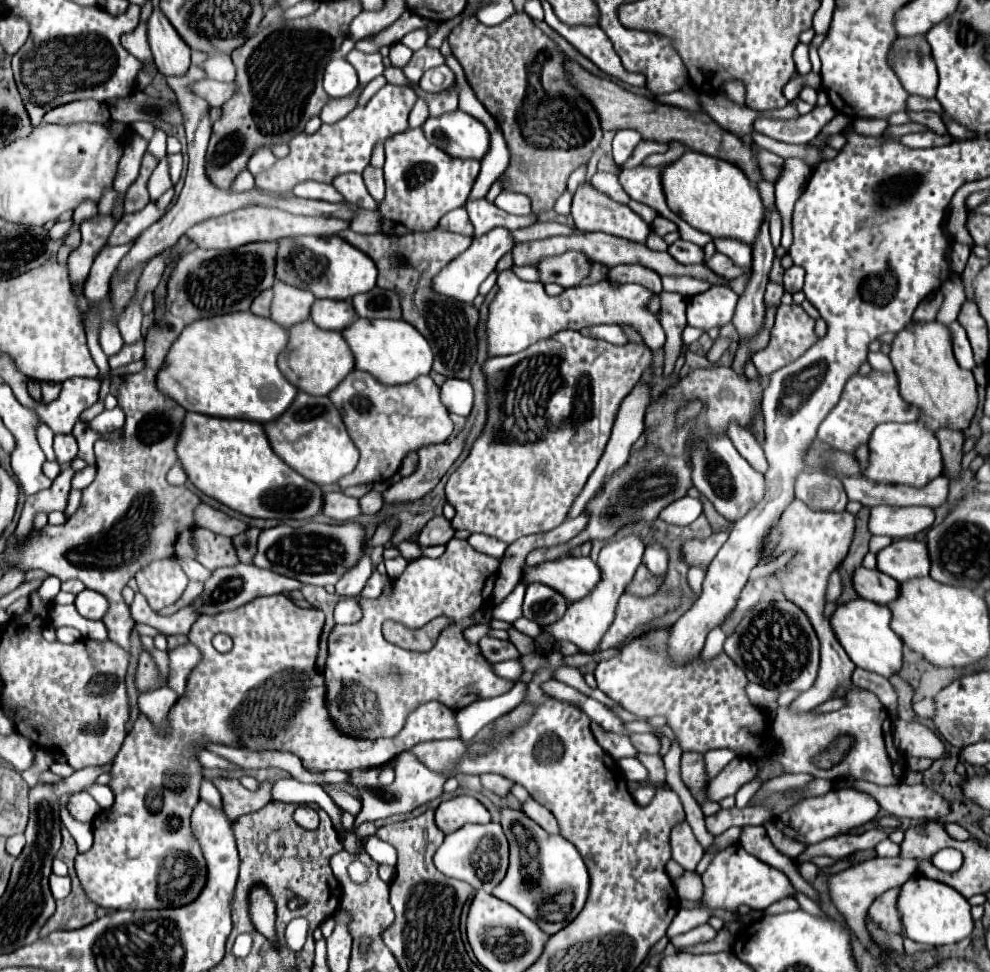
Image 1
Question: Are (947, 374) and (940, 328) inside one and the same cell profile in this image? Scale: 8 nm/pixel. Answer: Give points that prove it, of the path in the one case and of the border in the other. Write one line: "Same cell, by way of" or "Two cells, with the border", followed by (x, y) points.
Same cell, by way of (937, 351)

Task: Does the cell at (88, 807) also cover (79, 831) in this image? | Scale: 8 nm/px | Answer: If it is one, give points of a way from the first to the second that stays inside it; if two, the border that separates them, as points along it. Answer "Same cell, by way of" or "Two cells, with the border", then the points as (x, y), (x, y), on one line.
Two cells, with the border (71, 794), (70, 800), (69, 802), (67, 802), (67, 810), (70, 810), (70, 813), (74, 816), (74, 819), (77, 819), (79, 822), (90, 823)

